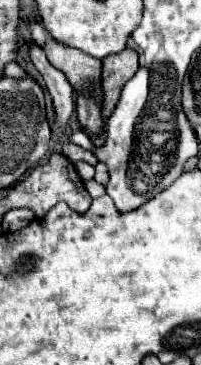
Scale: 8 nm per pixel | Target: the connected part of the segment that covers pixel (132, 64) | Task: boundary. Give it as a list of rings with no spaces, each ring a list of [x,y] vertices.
[[[127,47],[125,51],[103,59],[103,71],[105,71],[105,83],[103,83],[105,101],[103,101],[103,109],[101,109],[103,117],[109,117],[113,113],[113,107],[119,99],[123,85],[137,73],[137,69],[139,69],[137,57],[139,57],[137,51]]]

